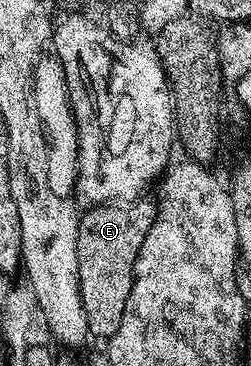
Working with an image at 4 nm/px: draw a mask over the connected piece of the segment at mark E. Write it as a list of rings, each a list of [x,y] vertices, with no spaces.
[[[140,197],[126,205],[104,205],[84,210],[79,216],[77,229],[77,261],[81,301],[85,305],[87,330],[100,341],[117,333],[121,317],[125,317],[125,301],[129,301],[135,280],[137,253],[145,242],[145,233],[155,220],[156,204]]]

